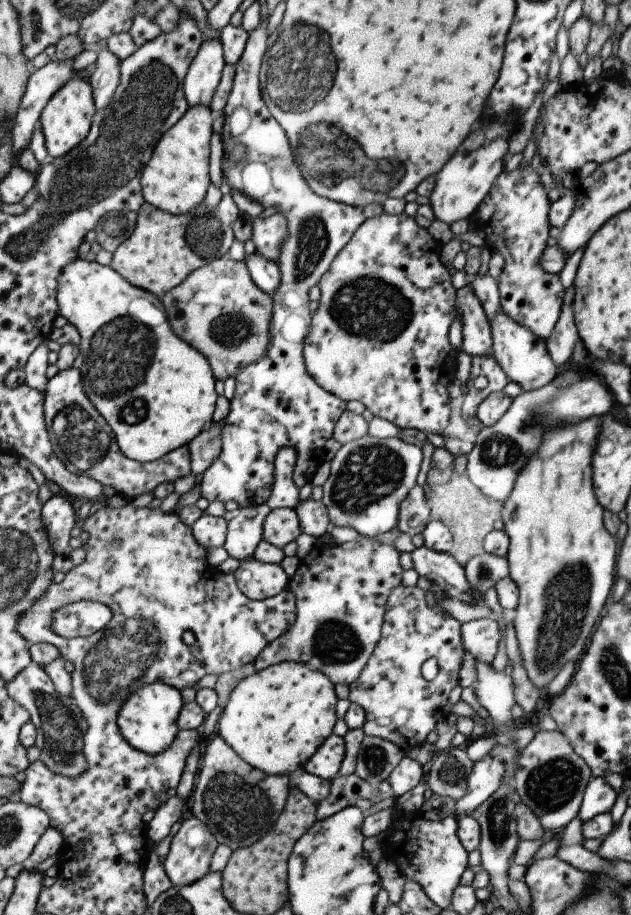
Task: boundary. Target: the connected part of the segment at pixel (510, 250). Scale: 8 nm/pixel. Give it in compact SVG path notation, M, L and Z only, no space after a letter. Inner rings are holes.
M528 165L522 170L518 166L509 173L501 171L475 210L475 225L483 232L485 245L499 253L504 262L501 274L496 278L500 312L543 340L557 322L564 295L558 274L545 272L540 265L548 237L550 204L537 173L531 172Z

